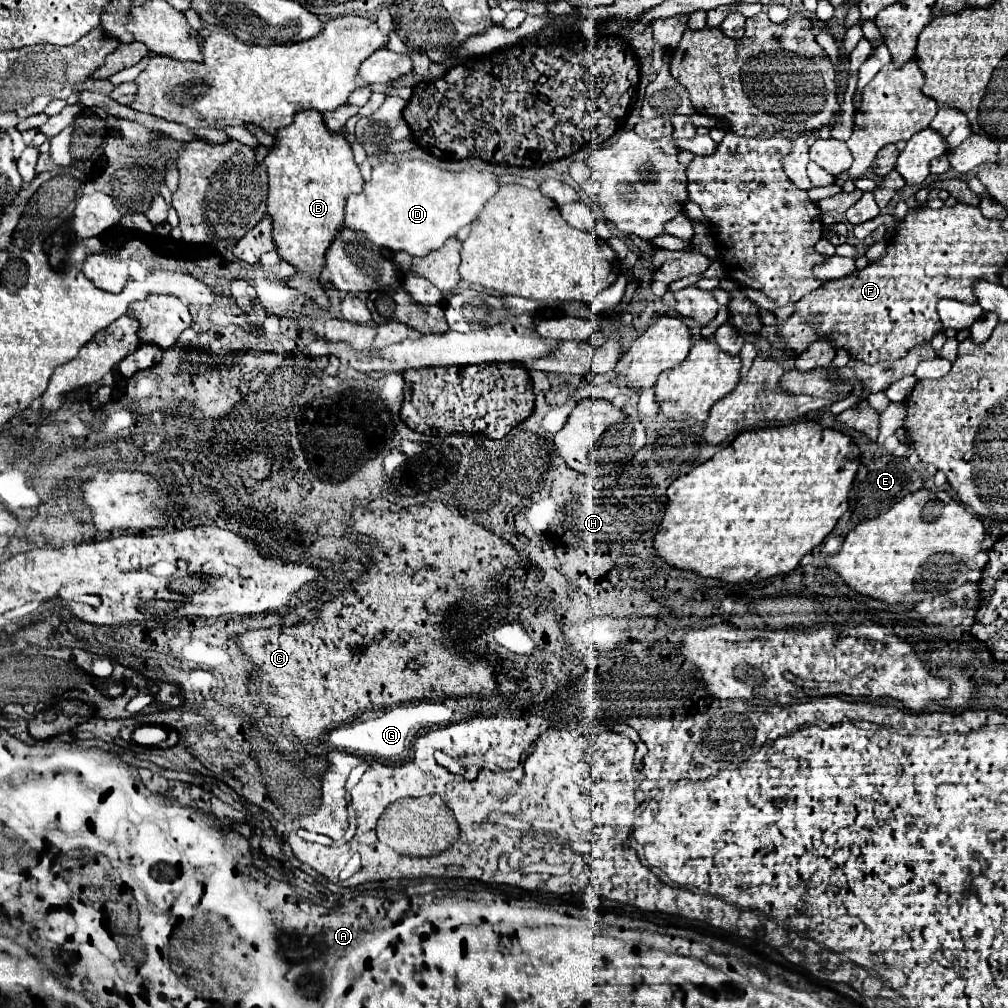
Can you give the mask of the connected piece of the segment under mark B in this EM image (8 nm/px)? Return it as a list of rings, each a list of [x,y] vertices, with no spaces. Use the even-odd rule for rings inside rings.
[[[299,111],[295,113],[295,121],[291,125],[273,133],[275,145],[265,157],[269,175],[267,211],[273,217],[277,253],[283,261],[297,267],[289,285],[313,297],[319,307],[327,307],[327,297],[319,285],[327,245],[331,245],[331,239],[335,239],[335,233],[343,225],[347,195],[361,193],[363,189],[359,165],[353,161],[351,143],[345,137],[343,129],[335,133],[329,131],[319,111]],[[299,261],[307,261],[307,273]]]

